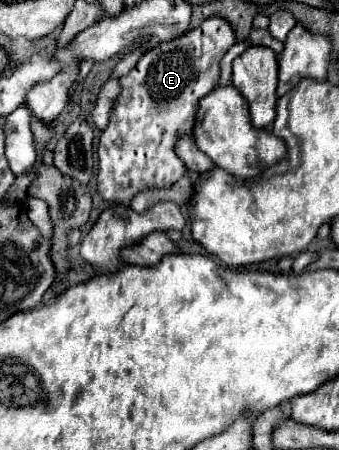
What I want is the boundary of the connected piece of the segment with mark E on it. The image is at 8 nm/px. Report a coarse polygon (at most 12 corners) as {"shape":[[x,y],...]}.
{"shape":[[223,19],[121,77],[97,189],[129,209],[185,175],[179,135],[235,45]]}

